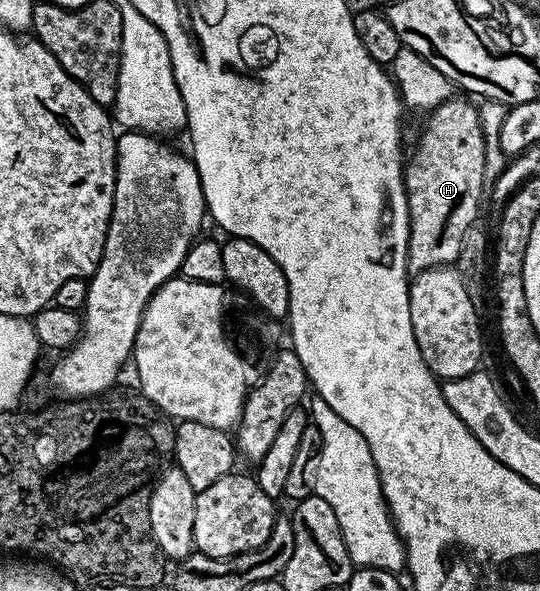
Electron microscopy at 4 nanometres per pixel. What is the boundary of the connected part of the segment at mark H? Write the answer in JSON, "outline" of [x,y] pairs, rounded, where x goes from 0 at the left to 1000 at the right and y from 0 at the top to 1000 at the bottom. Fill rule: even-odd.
{"outline":[[[841,166],[820,173],[811,183],[804,183],[793,191],[787,218],[780,223],[780,232],[772,237],[772,252],[765,257],[765,266],[756,266],[754,279],[748,283],[750,294],[750,332],[757,337],[757,460],[770,464],[774,460],[789,460],[800,453],[820,453],[826,450],[844,448],[850,437],[852,423],[857,418],[857,403],[865,393],[865,386],[887,372],[883,357],[891,352],[891,330],[894,333],[902,325],[902,306],[898,303],[898,228],[894,227],[894,213],[891,212],[891,191],[885,178],[874,168]]]}

